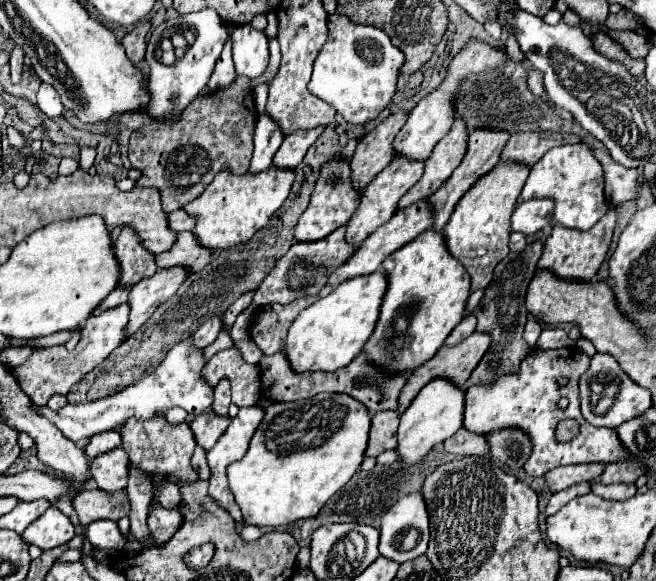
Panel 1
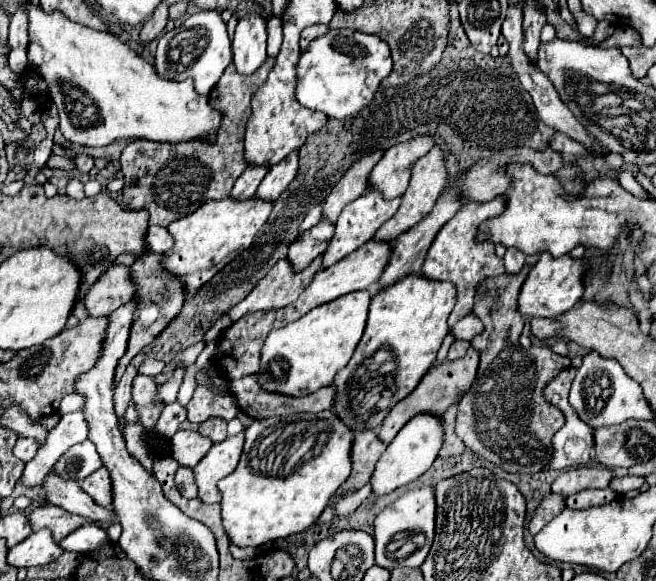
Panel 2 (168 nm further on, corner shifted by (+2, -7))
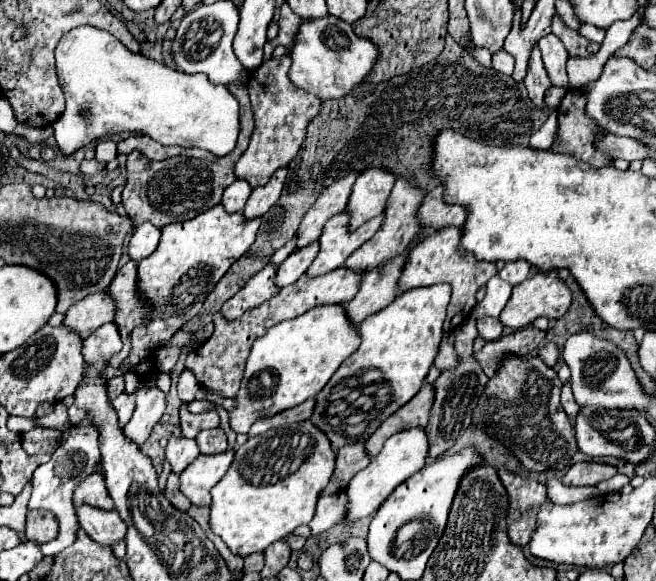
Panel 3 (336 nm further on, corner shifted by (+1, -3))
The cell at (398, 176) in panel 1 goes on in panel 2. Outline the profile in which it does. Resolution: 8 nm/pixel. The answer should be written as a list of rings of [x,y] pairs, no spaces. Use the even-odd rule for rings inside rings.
[[[370,189],[368,193],[364,193],[362,197],[358,197],[356,201],[352,201],[350,205],[346,205],[338,217],[338,221],[334,223],[336,231],[334,231],[334,237],[330,239],[330,245],[328,249],[324,251],[324,257],[322,257],[322,267],[332,267],[334,263],[338,263],[340,259],[344,259],[346,255],[350,255],[352,251],[356,251],[358,247],[362,247],[366,241],[370,241],[374,237],[374,233],[382,227],[382,223],[386,223],[390,217],[394,217],[394,213],[398,211],[398,205],[400,205],[400,197],[398,199],[392,199],[392,201],[386,201],[380,197],[380,193],[376,193],[374,189]]]

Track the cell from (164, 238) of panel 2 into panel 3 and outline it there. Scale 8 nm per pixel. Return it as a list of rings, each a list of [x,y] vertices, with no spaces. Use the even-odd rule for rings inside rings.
[[[151,223],[139,225],[133,231],[131,241],[129,241],[129,255],[131,255],[131,259],[141,261],[141,259],[149,257],[157,249],[159,239],[161,239],[161,229],[157,229]]]

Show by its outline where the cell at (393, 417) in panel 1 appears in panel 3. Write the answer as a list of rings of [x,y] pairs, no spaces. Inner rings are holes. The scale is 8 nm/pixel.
[[[355,441],[351,445],[343,445],[337,451],[337,465],[335,465],[335,473],[329,481],[329,485],[323,489],[323,495],[333,495],[339,491],[345,491],[349,481],[353,479],[355,473],[359,473],[361,469],[365,469],[365,465],[371,461],[367,449],[365,449],[365,441]]]

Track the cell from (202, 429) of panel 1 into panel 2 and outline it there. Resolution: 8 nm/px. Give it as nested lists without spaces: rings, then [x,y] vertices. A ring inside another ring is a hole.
[[[176,431],[176,435],[170,439],[172,443],[172,457],[180,463],[180,467],[194,467],[212,447],[212,441],[208,437],[202,437],[196,431]]]

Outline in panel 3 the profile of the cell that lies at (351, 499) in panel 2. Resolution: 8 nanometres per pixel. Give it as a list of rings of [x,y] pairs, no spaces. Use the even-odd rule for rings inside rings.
[[[337,493],[337,495],[323,495],[317,501],[317,511],[315,517],[311,519],[309,527],[313,531],[313,535],[323,533],[325,529],[341,523],[347,517],[347,493]]]

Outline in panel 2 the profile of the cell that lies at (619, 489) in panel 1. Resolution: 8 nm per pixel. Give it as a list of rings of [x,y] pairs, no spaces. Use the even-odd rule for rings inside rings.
[[[590,489],[590,491],[580,491],[564,499],[564,505],[570,509],[586,509],[594,505],[606,505],[616,497],[612,489]]]

